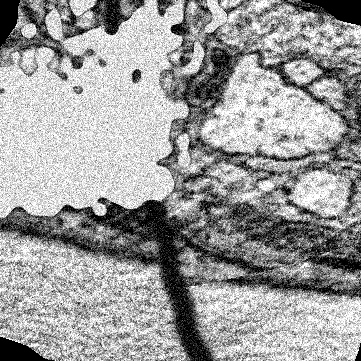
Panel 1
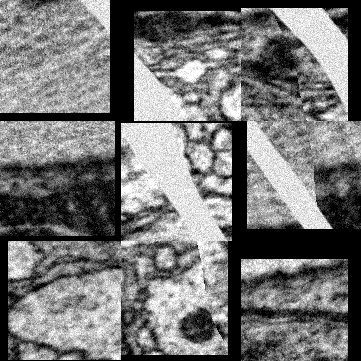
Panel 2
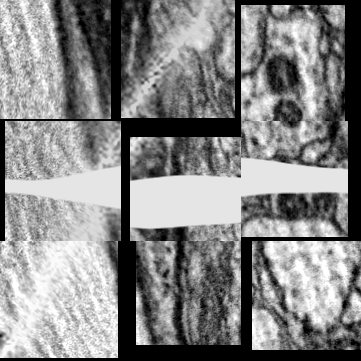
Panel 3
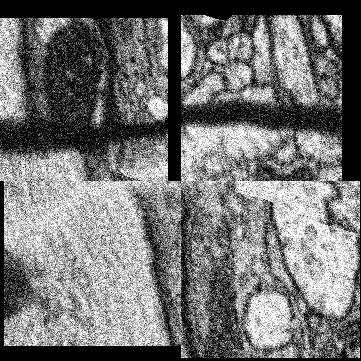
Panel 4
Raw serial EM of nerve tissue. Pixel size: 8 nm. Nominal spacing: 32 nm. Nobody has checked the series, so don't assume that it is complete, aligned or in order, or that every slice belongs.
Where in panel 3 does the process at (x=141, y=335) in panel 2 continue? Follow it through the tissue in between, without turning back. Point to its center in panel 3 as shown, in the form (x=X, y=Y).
(x=318, y=149)

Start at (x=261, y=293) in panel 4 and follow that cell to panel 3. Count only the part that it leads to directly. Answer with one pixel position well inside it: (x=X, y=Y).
(x=260, y=337)

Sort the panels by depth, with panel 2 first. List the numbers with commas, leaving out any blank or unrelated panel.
2, 4, 1, 3

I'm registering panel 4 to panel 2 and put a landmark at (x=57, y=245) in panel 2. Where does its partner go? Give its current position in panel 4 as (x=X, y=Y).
(x=252, y=270)

